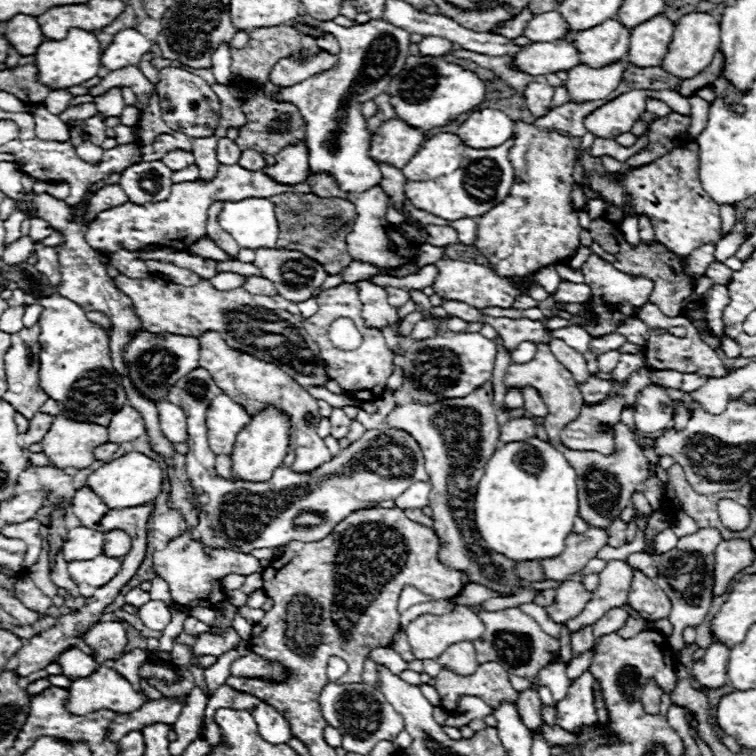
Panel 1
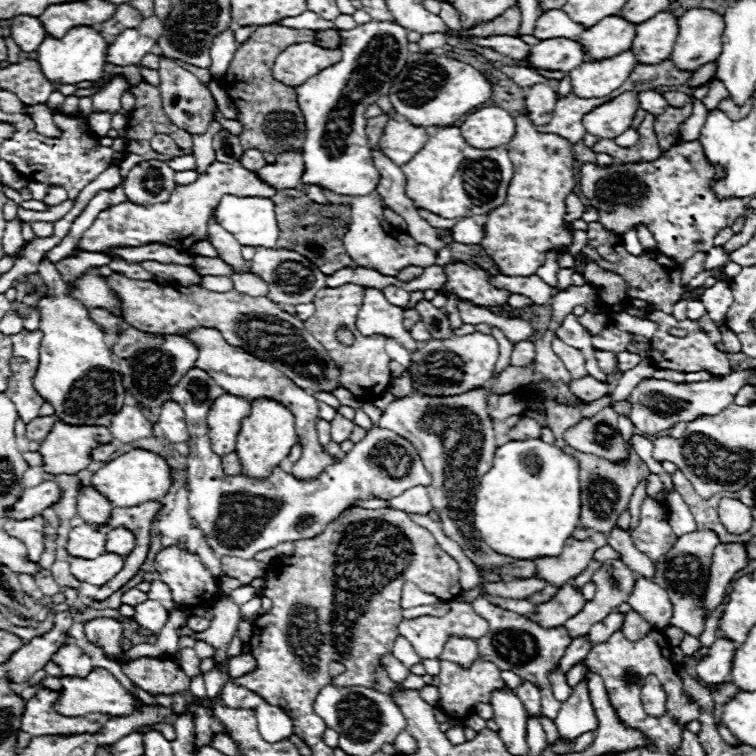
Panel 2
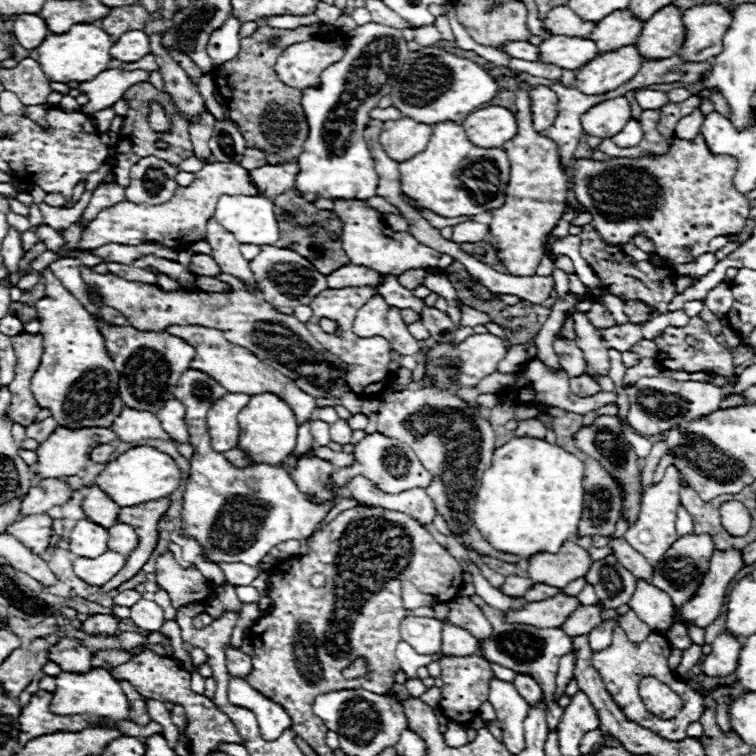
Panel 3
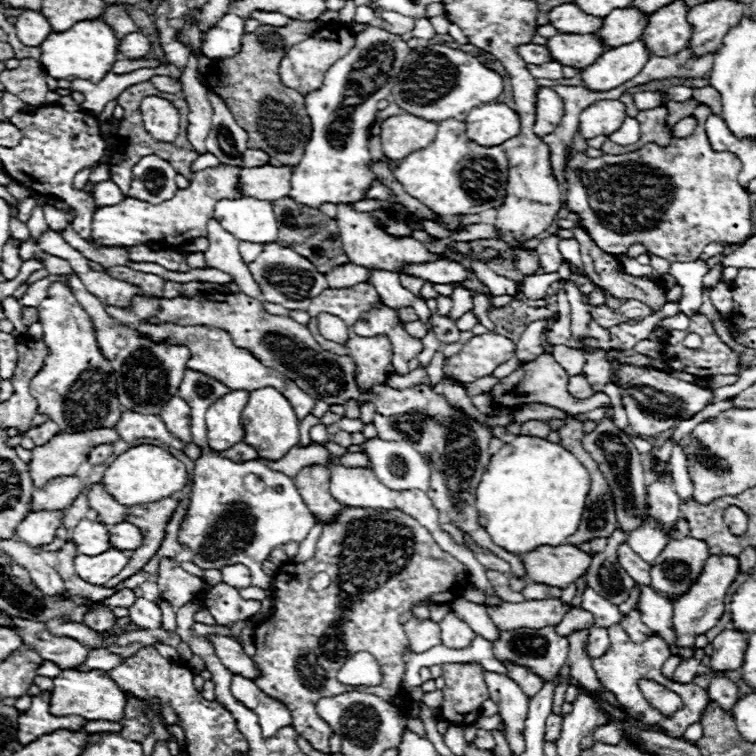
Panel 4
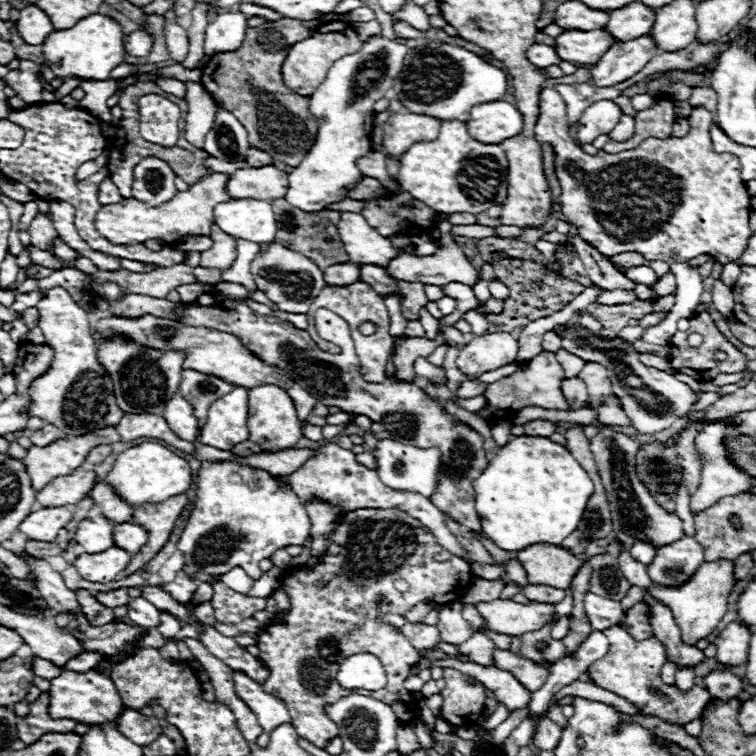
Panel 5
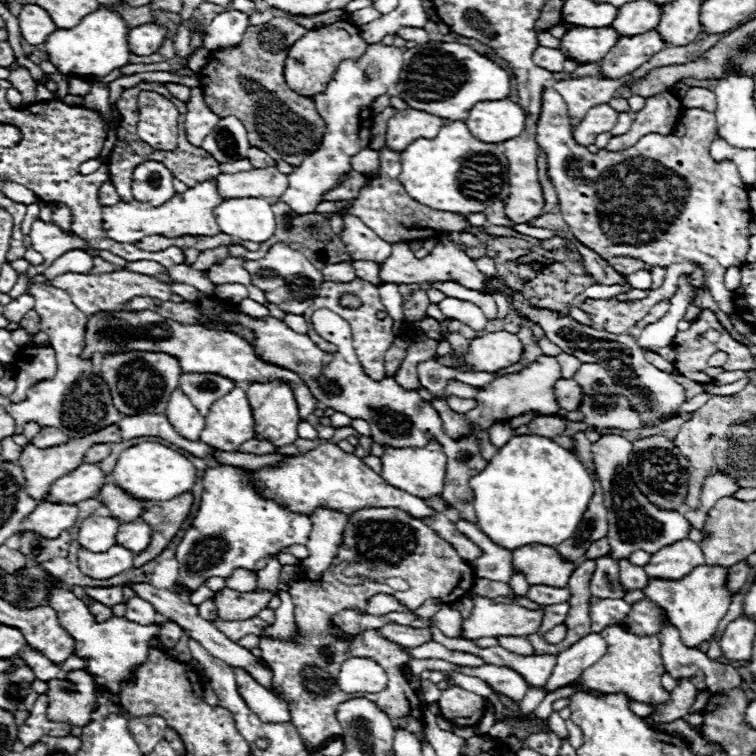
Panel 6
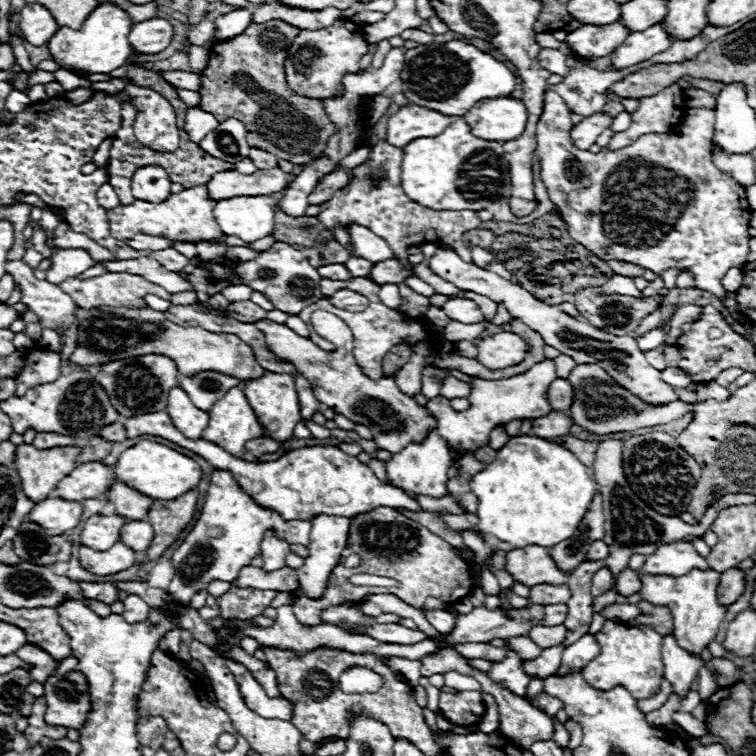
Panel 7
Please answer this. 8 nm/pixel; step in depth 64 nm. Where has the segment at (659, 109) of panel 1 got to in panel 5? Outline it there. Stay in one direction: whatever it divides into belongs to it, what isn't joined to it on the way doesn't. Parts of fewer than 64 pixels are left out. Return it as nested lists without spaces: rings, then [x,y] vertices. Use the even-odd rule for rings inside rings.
[[[636,94],[636,96],[632,96],[632,98],[630,98],[632,108],[634,108],[636,112],[640,112],[640,110],[648,108],[654,100],[656,100],[656,96],[650,96],[650,94]]]

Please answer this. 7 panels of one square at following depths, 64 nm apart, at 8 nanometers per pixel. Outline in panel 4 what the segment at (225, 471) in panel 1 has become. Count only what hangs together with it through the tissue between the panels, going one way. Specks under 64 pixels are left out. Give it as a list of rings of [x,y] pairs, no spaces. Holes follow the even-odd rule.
[[[238,442],[236,446],[228,448],[228,450],[224,452],[224,456],[230,458],[230,460],[234,460],[234,462],[246,462],[246,460],[254,460],[254,458],[258,458],[256,450],[254,450],[252,446],[248,446],[246,442]]]

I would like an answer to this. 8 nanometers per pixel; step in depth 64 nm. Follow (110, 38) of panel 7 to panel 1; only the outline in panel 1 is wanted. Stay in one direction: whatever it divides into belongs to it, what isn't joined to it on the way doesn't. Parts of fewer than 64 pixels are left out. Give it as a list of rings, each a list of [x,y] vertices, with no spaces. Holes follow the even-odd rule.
[[[72,28],[68,30],[64,40],[46,40],[44,44],[38,46],[36,66],[38,66],[40,82],[52,90],[64,90],[70,86],[78,86],[100,74],[100,68],[102,68],[100,56],[102,56],[102,48],[100,48],[96,34],[88,30]]]

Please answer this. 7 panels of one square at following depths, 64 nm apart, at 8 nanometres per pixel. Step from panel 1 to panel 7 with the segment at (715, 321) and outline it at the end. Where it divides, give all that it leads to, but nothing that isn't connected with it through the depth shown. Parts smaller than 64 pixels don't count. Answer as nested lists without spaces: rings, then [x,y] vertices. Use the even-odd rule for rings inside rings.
[[[548,90],[544,94],[544,110],[542,110],[542,116],[538,120],[538,126],[536,126],[536,158],[540,162],[540,176],[542,176],[542,182],[550,194],[550,200],[554,202],[556,210],[560,212],[562,220],[566,222],[566,230],[570,234],[570,238],[574,238],[578,244],[582,244],[586,250],[590,250],[592,254],[596,254],[598,258],[604,258],[606,262],[608,260],[622,260],[622,262],[630,262],[630,264],[636,264],[636,266],[642,266],[646,270],[652,270],[656,276],[662,276],[668,268],[684,268],[684,272],[692,274],[694,276],[694,286],[700,288],[700,290],[708,290],[712,292],[714,296],[718,298],[726,298],[726,290],[722,288],[720,280],[722,276],[726,274],[728,268],[742,268],[746,264],[746,254],[748,254],[748,222],[750,222],[750,206],[748,206],[748,200],[746,200],[746,190],[736,184],[730,176],[726,176],[724,172],[720,172],[714,164],[712,164],[712,158],[710,158],[710,142],[712,142],[712,134],[714,134],[714,110],[710,108],[688,108],[680,121],[680,136],[676,134],[644,134],[640,136],[636,142],[632,142],[630,146],[626,148],[620,148],[620,150],[608,150],[608,148],[602,148],[600,154],[592,154],[592,152],[584,152],[584,150],[578,150],[574,148],[572,140],[570,140],[570,130],[572,130],[572,120],[570,120],[570,110],[566,106],[566,102],[560,98],[560,94],[556,94],[554,90]]]

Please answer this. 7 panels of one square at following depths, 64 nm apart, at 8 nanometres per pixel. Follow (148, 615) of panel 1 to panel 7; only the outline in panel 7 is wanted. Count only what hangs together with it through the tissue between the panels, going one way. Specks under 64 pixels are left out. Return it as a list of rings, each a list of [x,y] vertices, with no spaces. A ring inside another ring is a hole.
[[[130,594],[130,596],[126,596],[126,598],[122,600],[122,604],[124,604],[122,616],[124,616],[126,622],[142,622],[142,620],[148,618],[148,608],[150,608],[150,606],[148,606],[140,596]]]

